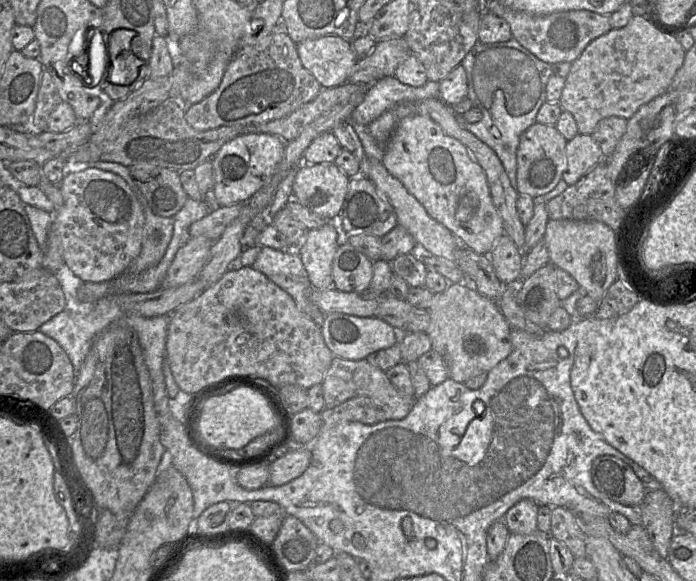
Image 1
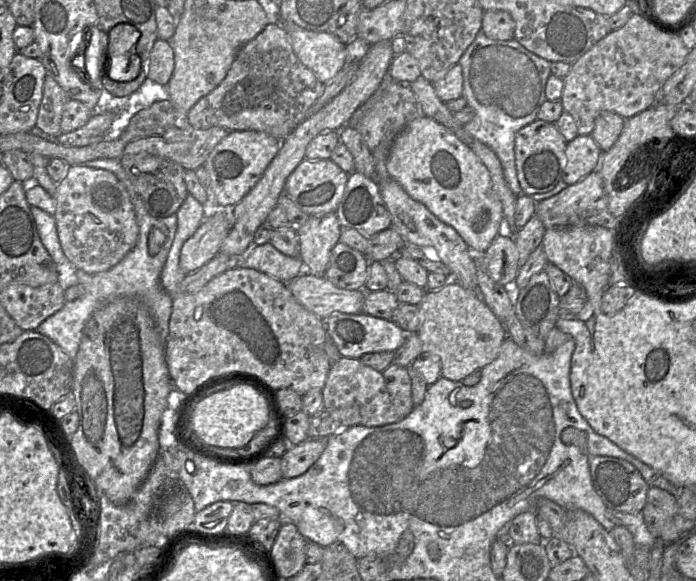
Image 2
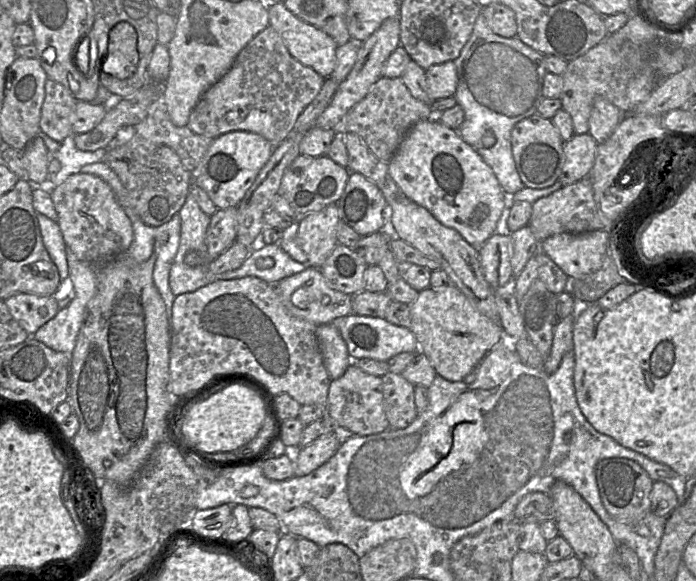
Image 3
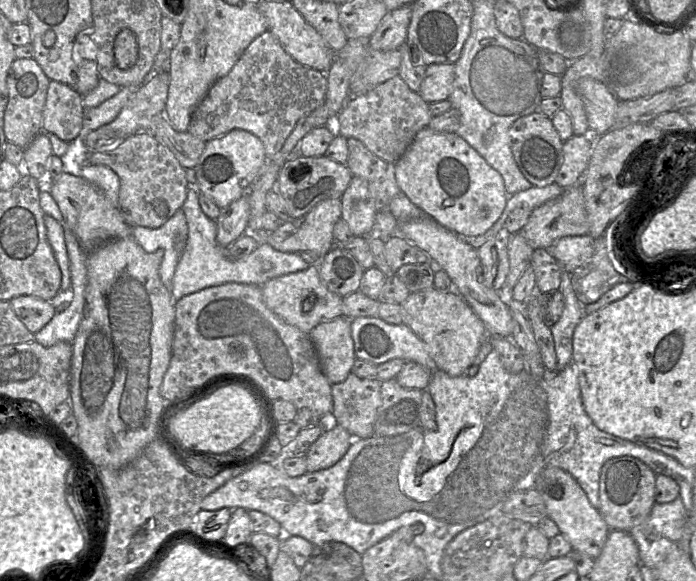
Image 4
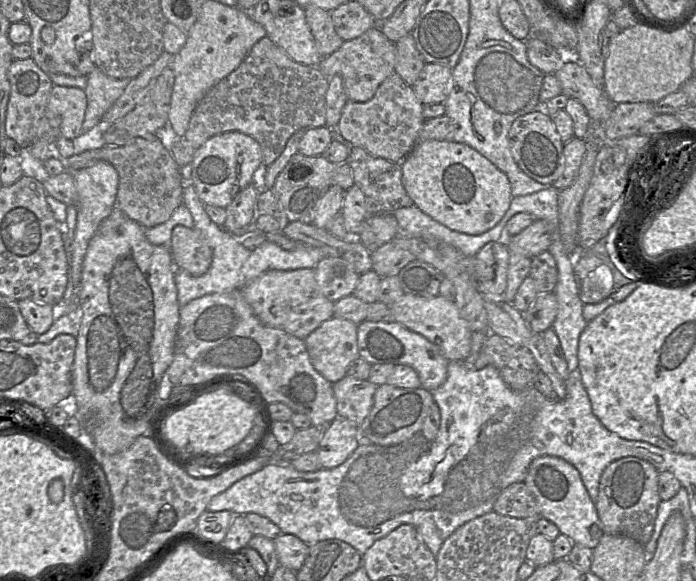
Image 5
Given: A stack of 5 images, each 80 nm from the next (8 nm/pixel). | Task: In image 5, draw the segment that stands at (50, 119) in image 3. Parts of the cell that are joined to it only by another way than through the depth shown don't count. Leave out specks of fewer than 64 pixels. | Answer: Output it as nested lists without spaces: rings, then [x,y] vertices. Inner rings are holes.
[[[54,85],[47,103],[47,111],[59,115],[60,134],[73,140],[82,134],[87,108],[85,91],[76,87]]]

